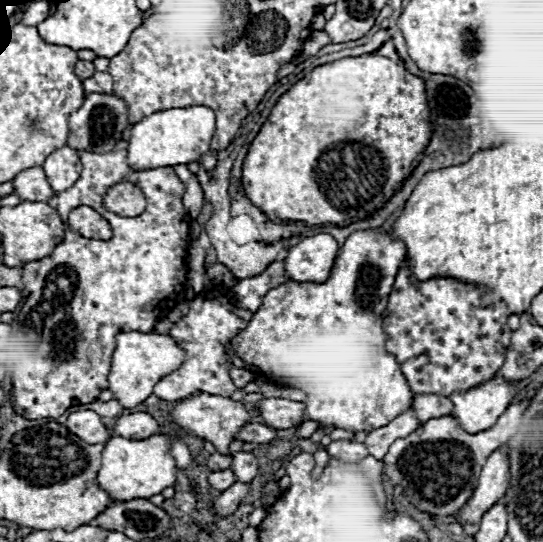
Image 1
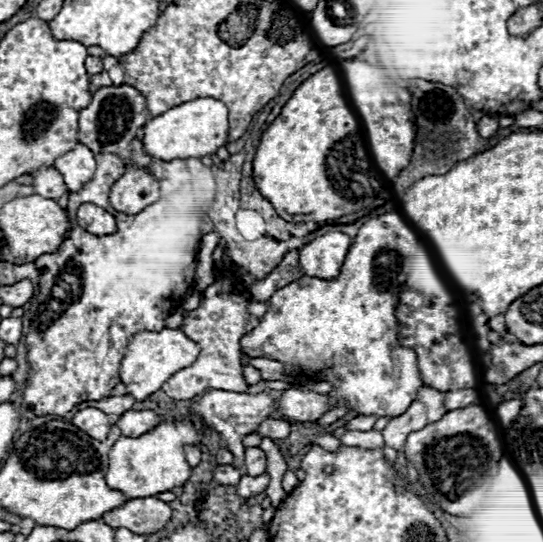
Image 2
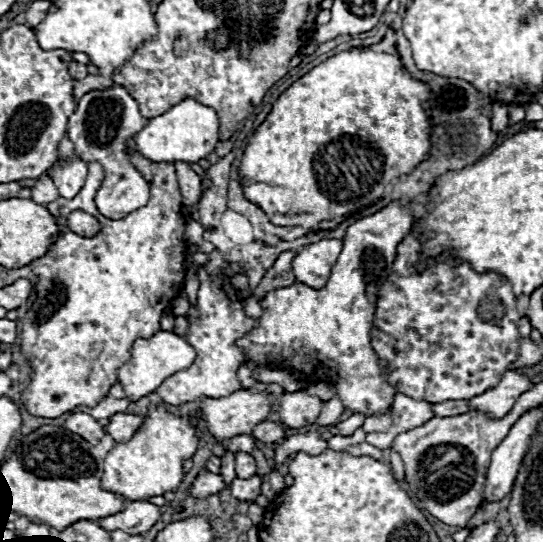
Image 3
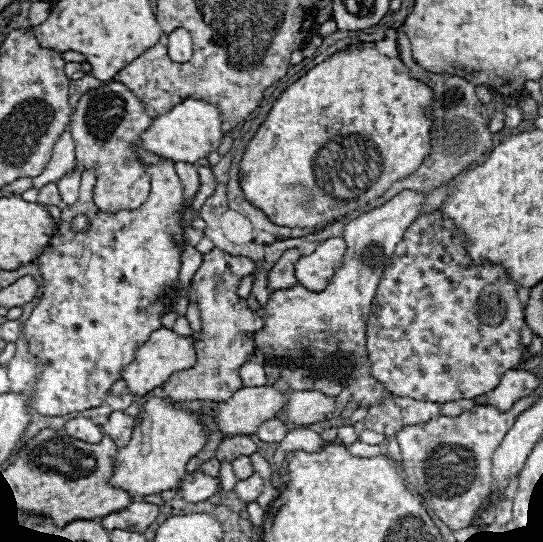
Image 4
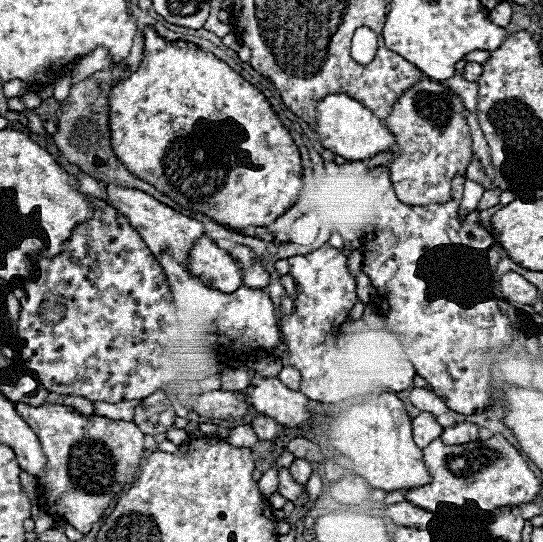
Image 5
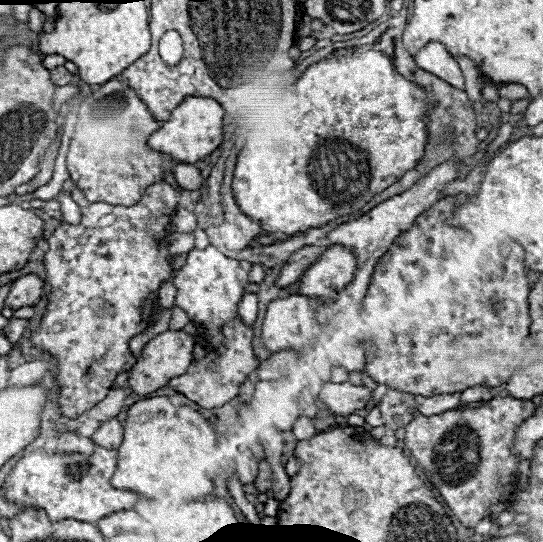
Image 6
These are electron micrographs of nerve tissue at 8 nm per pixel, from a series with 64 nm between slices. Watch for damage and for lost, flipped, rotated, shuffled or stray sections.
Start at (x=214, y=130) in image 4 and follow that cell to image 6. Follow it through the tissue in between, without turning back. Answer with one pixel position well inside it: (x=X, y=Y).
(x=195, y=130)

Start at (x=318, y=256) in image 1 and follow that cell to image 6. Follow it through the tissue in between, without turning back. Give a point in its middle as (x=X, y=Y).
(x=325, y=280)

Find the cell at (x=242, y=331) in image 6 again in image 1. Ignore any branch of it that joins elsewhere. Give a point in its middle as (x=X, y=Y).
(x=204, y=333)

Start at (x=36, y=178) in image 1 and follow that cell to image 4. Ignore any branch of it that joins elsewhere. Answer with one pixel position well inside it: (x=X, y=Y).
(x=49, y=195)

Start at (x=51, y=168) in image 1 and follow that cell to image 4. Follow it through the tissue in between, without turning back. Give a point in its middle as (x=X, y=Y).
(x=69, y=186)

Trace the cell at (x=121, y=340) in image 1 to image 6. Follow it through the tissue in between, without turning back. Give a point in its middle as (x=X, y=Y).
(x=169, y=355)

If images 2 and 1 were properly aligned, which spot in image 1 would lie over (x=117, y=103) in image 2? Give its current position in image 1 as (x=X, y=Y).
(x=105, y=108)

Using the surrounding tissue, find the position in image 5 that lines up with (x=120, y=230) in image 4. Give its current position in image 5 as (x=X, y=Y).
(x=422, y=230)

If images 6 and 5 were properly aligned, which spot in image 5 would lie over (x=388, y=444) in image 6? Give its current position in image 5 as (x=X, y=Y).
(x=160, y=449)

